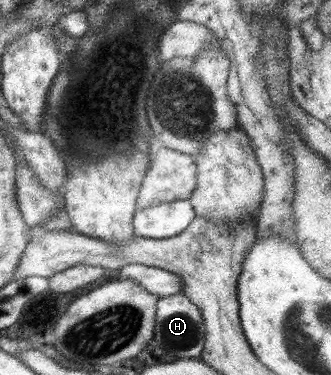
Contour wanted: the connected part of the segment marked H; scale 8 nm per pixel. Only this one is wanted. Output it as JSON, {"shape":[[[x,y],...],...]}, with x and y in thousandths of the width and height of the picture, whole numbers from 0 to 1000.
{"shape":[[[550,779],[532,787],[480,792],[471,803],[471,835],[465,835],[465,877],[459,904],[474,925],[520,941],[526,957],[586,955],[598,957],[616,915],[619,867],[604,843],[604,827],[580,811]]]}

